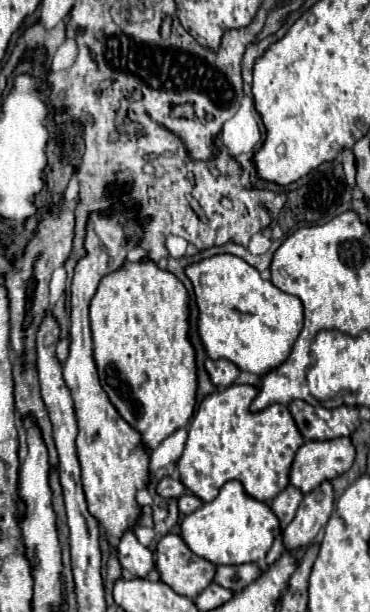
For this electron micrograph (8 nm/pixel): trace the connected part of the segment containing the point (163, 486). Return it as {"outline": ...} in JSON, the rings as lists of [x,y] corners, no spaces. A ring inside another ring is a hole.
{"outline":[[[164,477],[164,479],[158,483],[156,491],[158,491],[158,495],[162,495],[162,497],[176,497],[176,499],[186,493],[184,485],[182,485],[178,479],[172,479],[172,477]]]}

